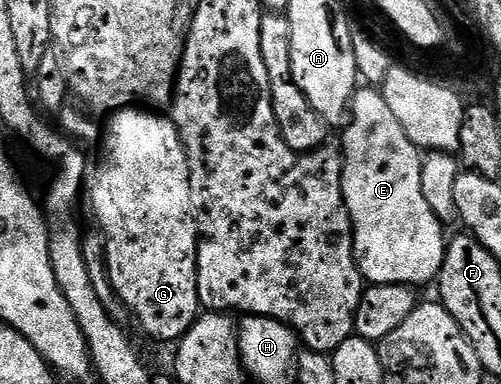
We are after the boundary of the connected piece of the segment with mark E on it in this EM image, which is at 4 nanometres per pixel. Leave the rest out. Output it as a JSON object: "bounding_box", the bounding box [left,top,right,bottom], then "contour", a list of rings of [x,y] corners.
{"bounding_box":[344,89,445,288],"contour":[[[357,89],[352,95],[350,117],[344,130],[344,202],[348,205],[348,215],[352,217],[352,240],[356,252],[356,264],[364,275],[365,283],[373,286],[394,284],[417,288],[423,282],[437,281],[440,269],[444,267],[445,223],[426,204],[422,196],[422,161],[421,151],[406,136],[402,124],[390,112],[383,93],[379,89]]]}

